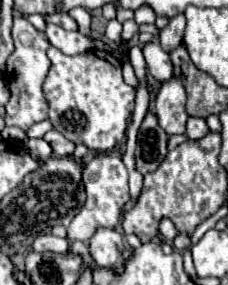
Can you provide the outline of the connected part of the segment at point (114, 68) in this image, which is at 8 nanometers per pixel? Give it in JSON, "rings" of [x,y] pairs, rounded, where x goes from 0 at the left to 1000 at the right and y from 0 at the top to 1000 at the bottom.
{"rings":[[[228,161],[211,168],[211,204],[219,204],[219,246],[193,288],[193,337],[219,372],[211,393],[219,393],[228,442],[325,505],[368,505],[412,533],[491,526],[544,484],[561,421],[579,414],[588,393],[588,309],[544,288],[526,211],[491,182],[456,182],[456,175],[386,175],[368,189],[289,196]]]}

